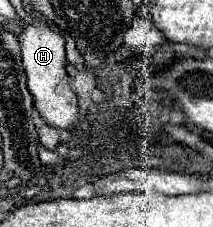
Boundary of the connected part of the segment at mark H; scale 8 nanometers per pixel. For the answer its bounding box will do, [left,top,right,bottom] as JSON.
[19,18,79,130]

